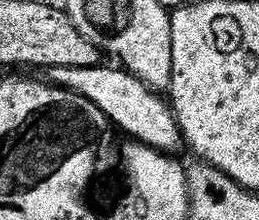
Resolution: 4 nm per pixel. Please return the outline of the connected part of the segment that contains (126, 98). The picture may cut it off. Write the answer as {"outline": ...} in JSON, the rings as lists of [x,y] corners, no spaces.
{"outline":[[[104,63],[91,67],[47,65],[43,69],[43,77],[51,85],[70,89],[91,99],[91,103],[95,103],[95,107],[99,107],[103,115],[109,118],[116,128],[118,125],[123,132],[130,133],[128,136],[132,140],[139,141],[142,145],[150,145],[152,149],[157,149],[161,153],[176,154],[178,152],[176,149],[182,148],[183,138],[170,102],[160,92],[144,85],[138,77],[126,71],[124,67],[116,68],[112,69]]]}

